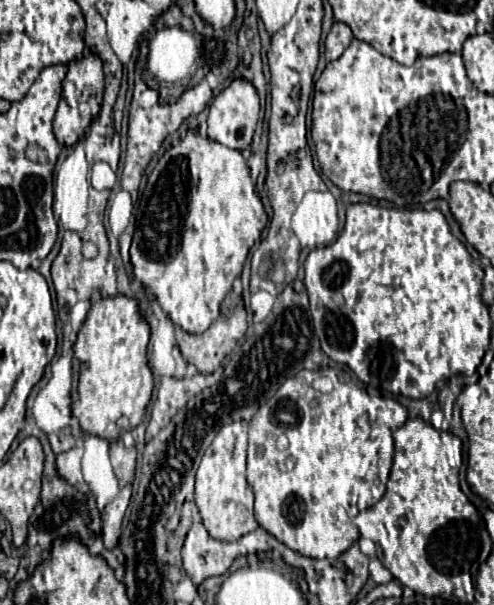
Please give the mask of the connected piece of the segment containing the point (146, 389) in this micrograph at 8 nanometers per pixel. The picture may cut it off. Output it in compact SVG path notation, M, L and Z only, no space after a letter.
M122 293L94 301L74 343L74 357L80 365L78 387L72 385L72 415L80 421L82 435L116 439L122 431L132 431L150 403L154 377L146 349L150 327L134 297Z

